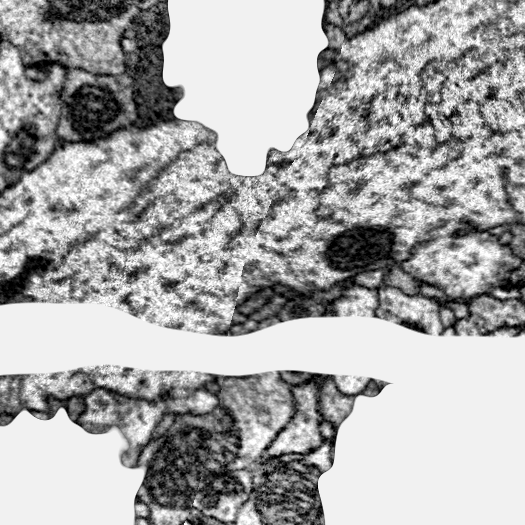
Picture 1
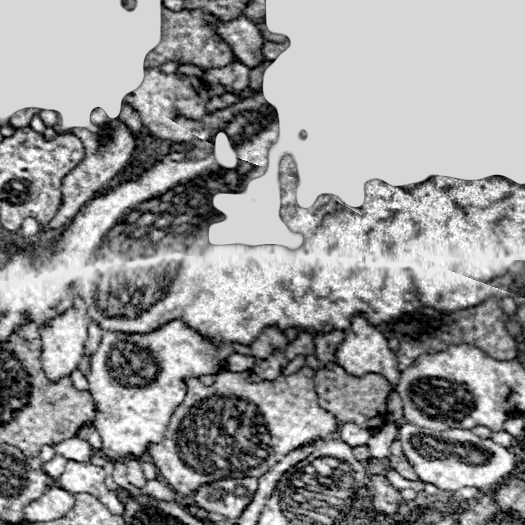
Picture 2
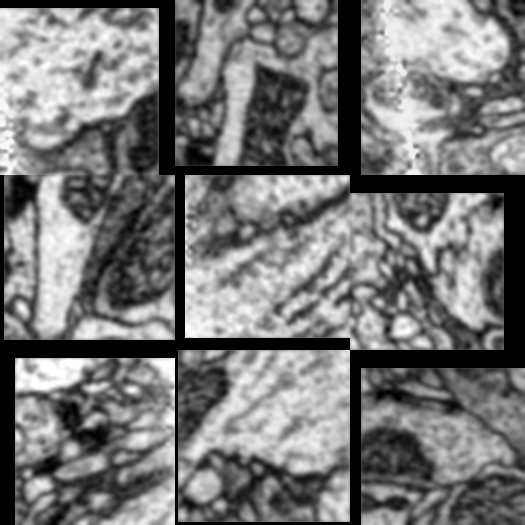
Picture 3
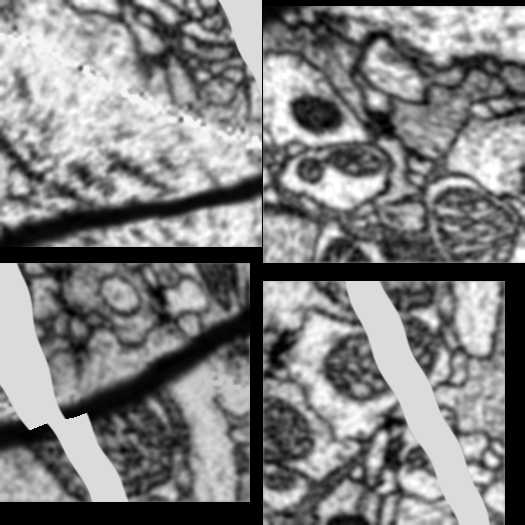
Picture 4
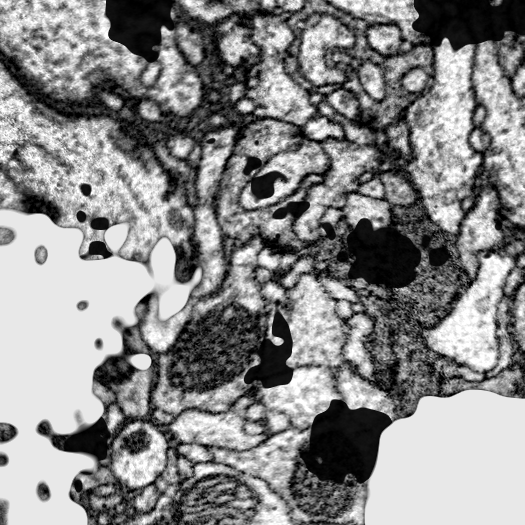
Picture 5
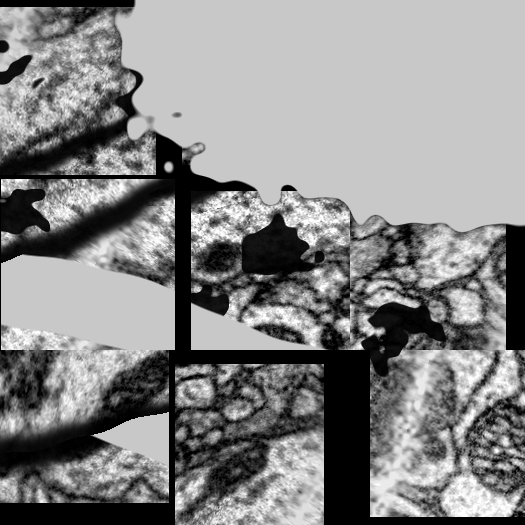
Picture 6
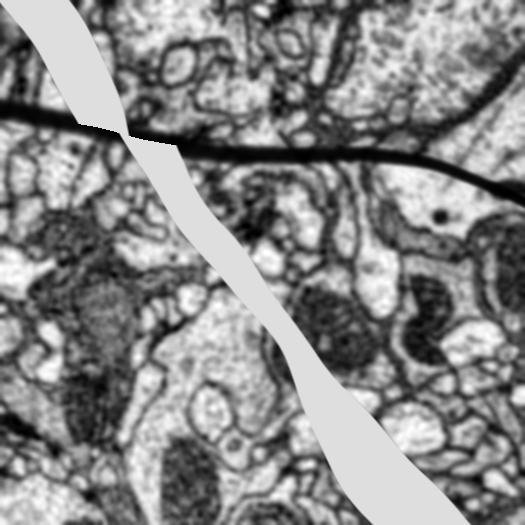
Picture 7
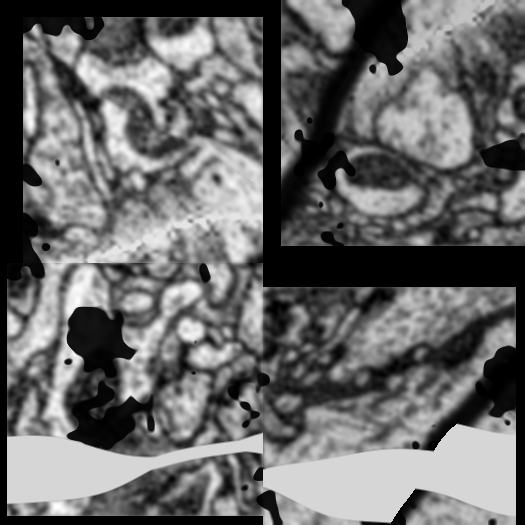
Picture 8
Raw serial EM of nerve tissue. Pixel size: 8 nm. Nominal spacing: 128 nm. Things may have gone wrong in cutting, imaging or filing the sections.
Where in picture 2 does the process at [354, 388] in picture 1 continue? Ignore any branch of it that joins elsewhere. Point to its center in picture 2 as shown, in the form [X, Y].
[365, 352]

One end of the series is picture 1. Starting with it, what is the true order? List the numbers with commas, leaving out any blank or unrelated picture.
1, 6, 2, 4, 3, 8, 5, 7

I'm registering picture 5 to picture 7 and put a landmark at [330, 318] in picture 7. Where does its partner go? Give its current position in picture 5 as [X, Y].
[208, 338]

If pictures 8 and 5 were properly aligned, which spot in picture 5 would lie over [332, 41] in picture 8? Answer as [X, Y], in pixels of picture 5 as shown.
[216, 280]

